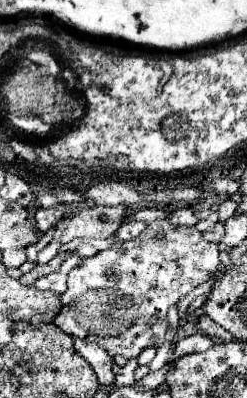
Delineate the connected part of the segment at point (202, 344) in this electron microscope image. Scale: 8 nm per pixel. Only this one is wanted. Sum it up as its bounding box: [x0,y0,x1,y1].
[172,333,214,359]

